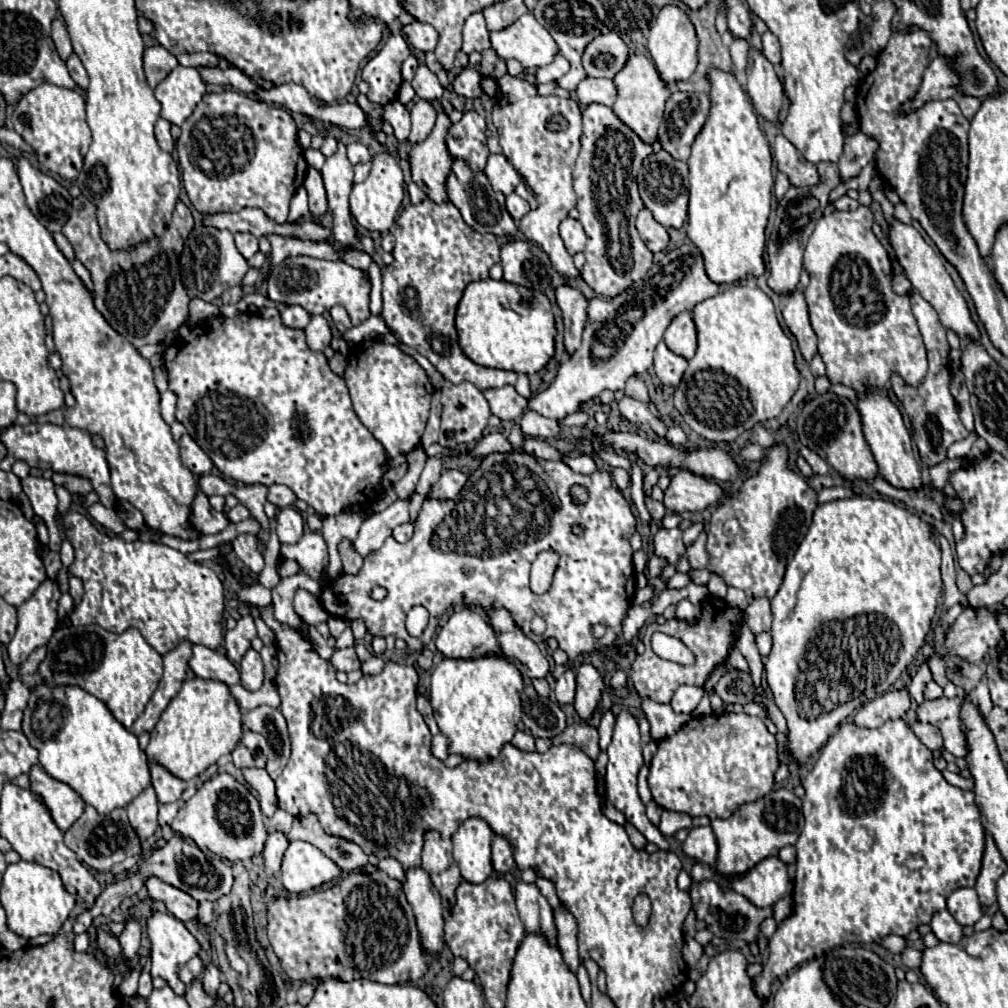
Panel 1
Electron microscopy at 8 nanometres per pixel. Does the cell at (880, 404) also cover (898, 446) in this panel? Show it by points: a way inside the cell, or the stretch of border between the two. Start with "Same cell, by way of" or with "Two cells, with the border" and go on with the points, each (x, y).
Same cell, by way of (896, 445)

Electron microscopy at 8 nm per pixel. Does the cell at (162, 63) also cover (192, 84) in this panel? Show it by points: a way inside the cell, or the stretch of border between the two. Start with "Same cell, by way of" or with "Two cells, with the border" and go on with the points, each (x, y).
Two cells, with the border (154, 89), (169, 75), (169, 72), (172, 72), (173, 68), (176, 68), (179, 64)

